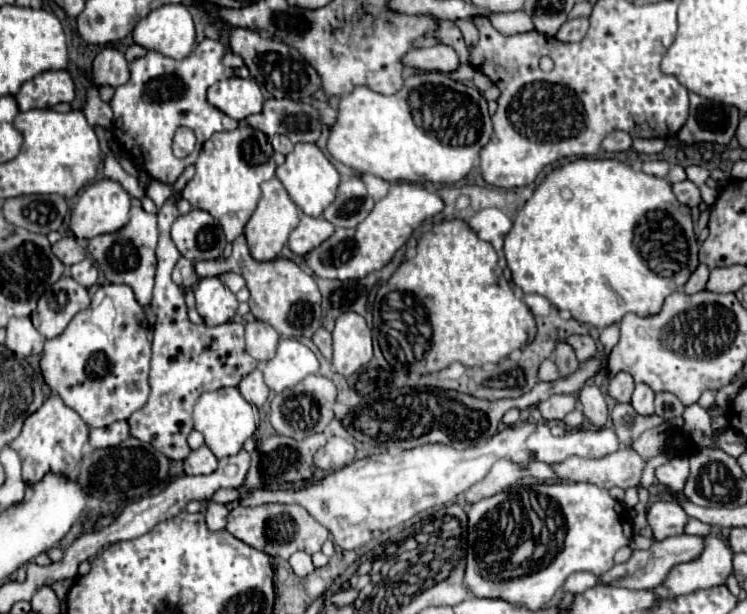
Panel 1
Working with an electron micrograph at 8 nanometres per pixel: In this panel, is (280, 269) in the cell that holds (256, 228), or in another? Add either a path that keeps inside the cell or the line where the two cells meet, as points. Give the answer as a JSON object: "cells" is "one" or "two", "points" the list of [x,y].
{"cells":"two","points":[[243,235],[245,236],[249,248],[249,253],[254,257],[255,261],[274,261],[275,259],[279,259],[279,257],[283,255]]}

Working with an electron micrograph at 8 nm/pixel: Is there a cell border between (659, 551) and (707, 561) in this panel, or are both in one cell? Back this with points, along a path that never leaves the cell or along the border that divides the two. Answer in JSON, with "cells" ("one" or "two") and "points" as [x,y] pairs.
{"cells":"two","points":[[651,590],[664,582],[668,577],[668,572],[676,564],[689,562],[700,555],[700,552],[704,549],[703,537]]}

